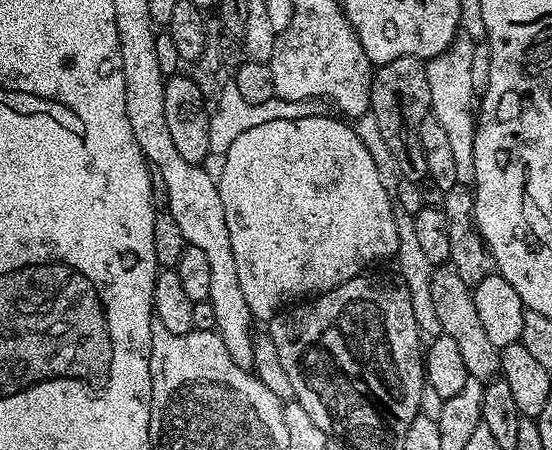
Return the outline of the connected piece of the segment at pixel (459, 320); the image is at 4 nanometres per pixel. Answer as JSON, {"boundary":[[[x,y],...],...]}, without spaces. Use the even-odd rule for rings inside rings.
{"boundary":[[[444,263],[437,265],[431,274],[431,288],[433,307],[436,309],[437,317],[440,318],[440,326],[444,335],[453,338],[456,346],[460,346],[460,354],[464,357],[464,366],[468,366],[468,374],[472,378],[489,382],[499,375],[500,358],[499,349],[492,346],[488,339],[480,317],[476,315],[476,302],[471,285],[460,278],[456,266]]]}

